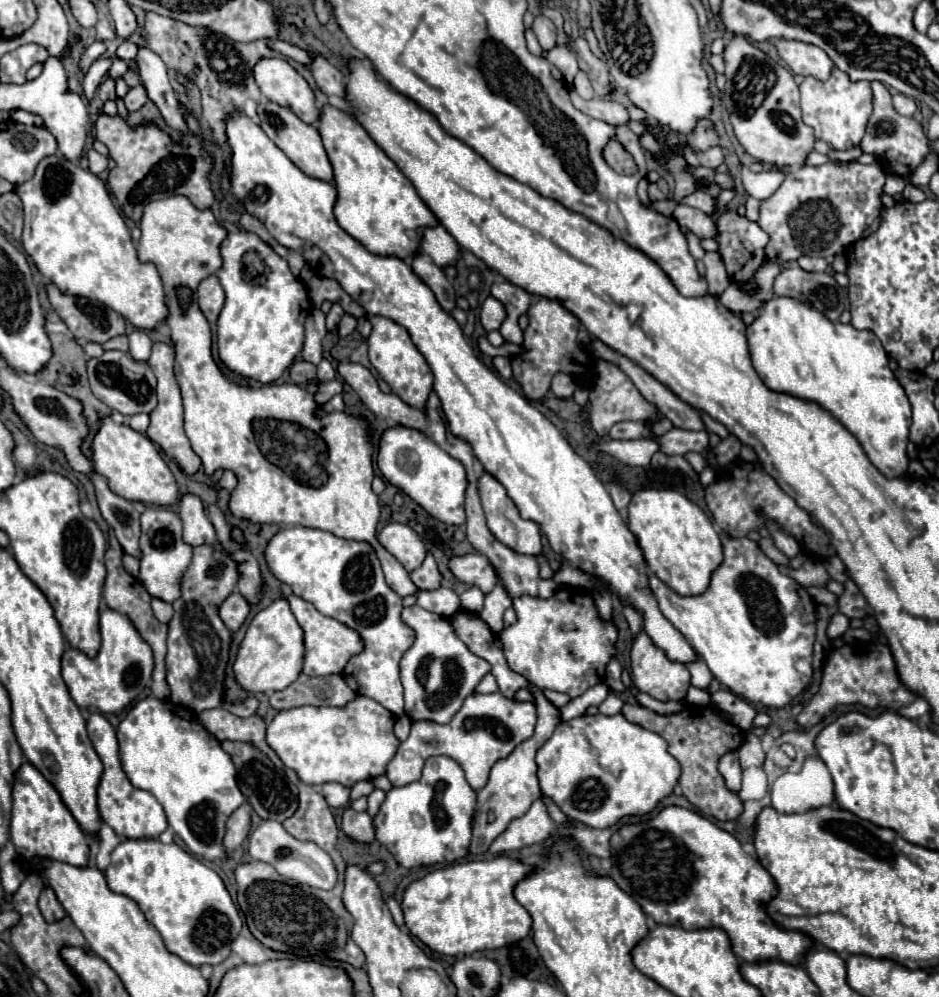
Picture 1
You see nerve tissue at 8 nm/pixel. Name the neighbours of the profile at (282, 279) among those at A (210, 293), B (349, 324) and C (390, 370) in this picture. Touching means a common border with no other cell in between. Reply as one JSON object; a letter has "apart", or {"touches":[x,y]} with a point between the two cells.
{"A":{"touches":[224,296]},"B":"apart","C":"apart"}

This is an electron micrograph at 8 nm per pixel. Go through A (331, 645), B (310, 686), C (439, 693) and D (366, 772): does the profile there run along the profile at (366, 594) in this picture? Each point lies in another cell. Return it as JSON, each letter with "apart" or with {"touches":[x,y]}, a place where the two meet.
{"A":{"touches":[336,620]},"B":{"touches":[348,685]},"C":{"touches":[402,657]},"D":{"touches":[379,703]}}

